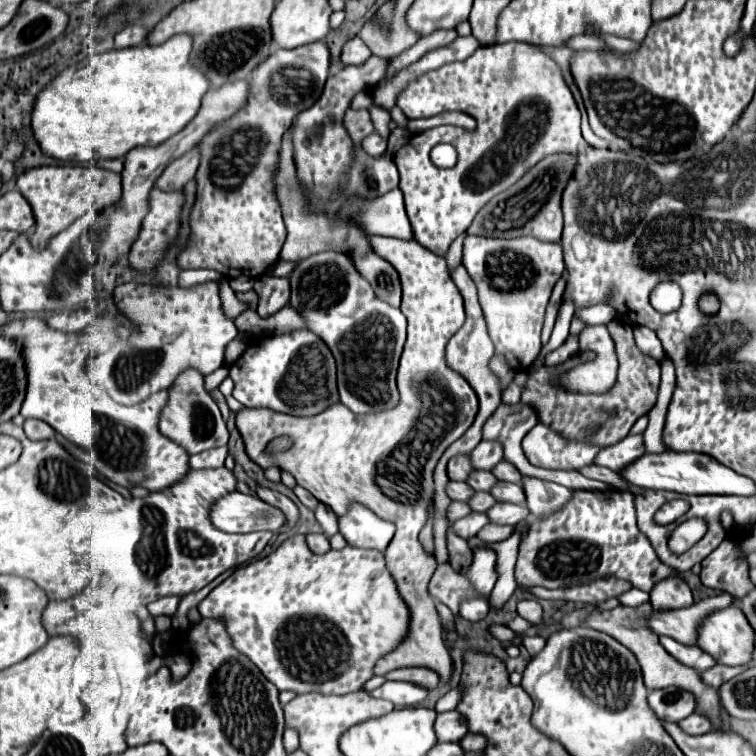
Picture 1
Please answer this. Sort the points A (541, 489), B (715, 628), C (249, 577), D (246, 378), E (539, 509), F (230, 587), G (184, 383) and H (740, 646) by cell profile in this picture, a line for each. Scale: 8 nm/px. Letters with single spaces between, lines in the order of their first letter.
A E
B H
C F
D
G

